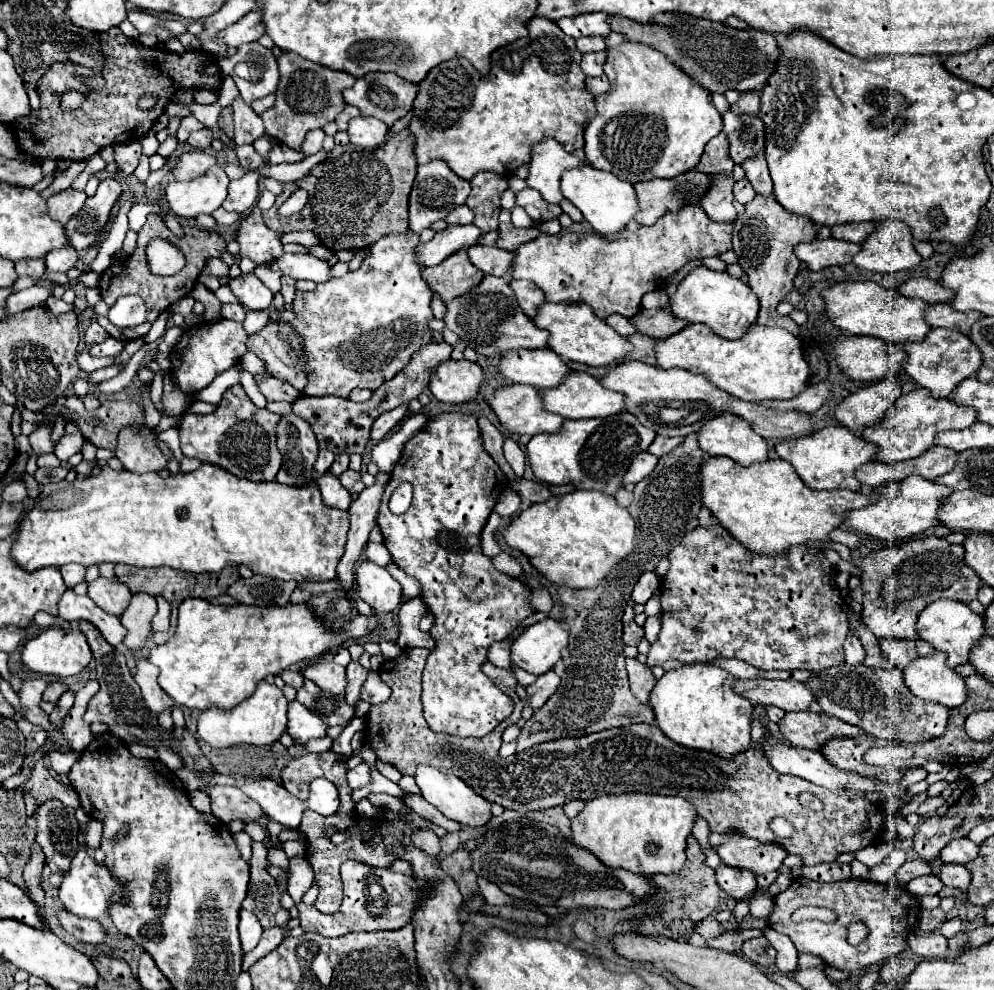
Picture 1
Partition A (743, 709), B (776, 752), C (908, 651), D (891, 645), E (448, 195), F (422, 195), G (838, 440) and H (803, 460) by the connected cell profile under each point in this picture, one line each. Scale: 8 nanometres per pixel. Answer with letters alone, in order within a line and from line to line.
A
B
C D
E F
G H

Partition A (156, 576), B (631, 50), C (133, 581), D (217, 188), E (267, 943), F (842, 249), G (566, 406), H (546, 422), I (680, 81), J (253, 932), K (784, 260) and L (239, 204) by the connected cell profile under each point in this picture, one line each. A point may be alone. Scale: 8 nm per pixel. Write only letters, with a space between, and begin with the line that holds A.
A C
B I
D
E
F
G
H
J
K
L

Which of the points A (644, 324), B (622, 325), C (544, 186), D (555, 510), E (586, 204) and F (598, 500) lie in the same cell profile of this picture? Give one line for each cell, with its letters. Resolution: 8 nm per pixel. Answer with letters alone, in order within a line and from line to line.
A
B
C
D F
E

